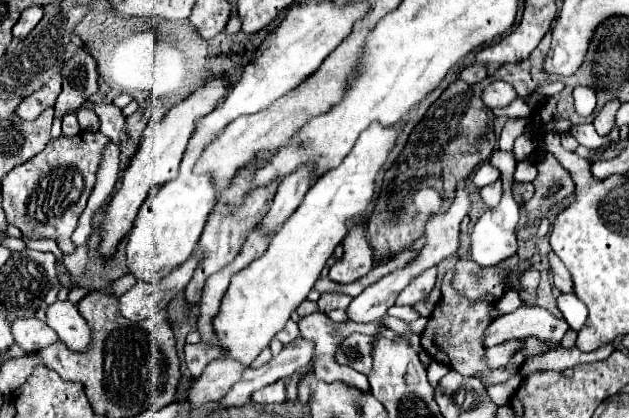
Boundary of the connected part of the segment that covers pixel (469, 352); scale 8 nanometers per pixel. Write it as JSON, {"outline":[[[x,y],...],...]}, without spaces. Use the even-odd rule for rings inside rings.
{"outline":[[[449,270],[443,278],[441,284],[441,292],[443,298],[437,304],[433,316],[429,318],[423,334],[421,334],[421,346],[423,350],[437,360],[439,364],[449,366],[451,370],[457,370],[463,376],[479,376],[485,380],[487,386],[491,384],[501,384],[507,382],[509,378],[513,378],[517,374],[517,370],[533,356],[543,356],[545,352],[549,352],[549,348],[545,346],[545,342],[541,342],[539,338],[523,338],[523,348],[515,352],[515,356],[511,358],[509,364],[501,366],[501,368],[489,368],[483,358],[485,358],[485,346],[483,346],[483,332],[487,330],[487,326],[497,318],[495,314],[495,304],[497,300],[467,300],[465,296],[459,296],[459,292],[455,292],[455,288],[451,288],[451,276],[455,272]]]}

